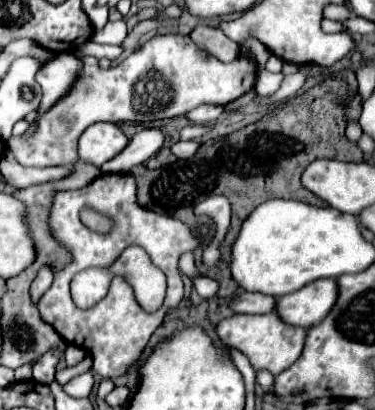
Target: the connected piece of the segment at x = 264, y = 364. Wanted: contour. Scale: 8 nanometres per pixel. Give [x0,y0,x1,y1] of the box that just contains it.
[215,313,303,375]

